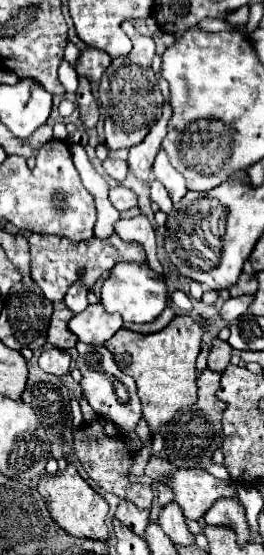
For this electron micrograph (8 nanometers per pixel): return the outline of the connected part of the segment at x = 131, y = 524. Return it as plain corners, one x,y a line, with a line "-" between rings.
121,501
119,507
117,507
117,511
115,511
115,519
121,521
125,527
129,527
133,533
143,535
145,527
147,527
149,513
137,509
131,501

